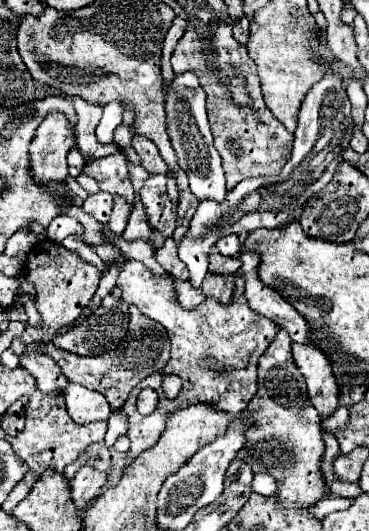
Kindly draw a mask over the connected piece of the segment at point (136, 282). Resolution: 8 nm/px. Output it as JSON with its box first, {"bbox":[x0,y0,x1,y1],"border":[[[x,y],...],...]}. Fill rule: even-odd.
{"bbox":[92,245,278,457],"border":[[[96,245],[92,247],[104,265],[112,265],[118,261],[124,261],[120,265],[116,287],[122,291],[122,301],[128,305],[136,305],[148,319],[158,321],[172,343],[172,355],[170,361],[164,365],[160,372],[152,373],[143,379],[129,394],[128,401],[122,407],[122,413],[128,417],[128,439],[132,443],[130,457],[140,455],[142,451],[154,447],[164,433],[166,417],[170,413],[176,413],[178,409],[184,409],[184,405],[196,405],[196,403],[208,403],[214,405],[218,411],[226,411],[230,415],[238,415],[246,409],[250,399],[256,393],[256,381],[258,381],[258,359],[278,333],[278,325],[258,313],[254,313],[248,307],[248,301],[244,297],[244,273],[238,269],[236,273],[236,287],[232,293],[230,303],[222,305],[214,299],[204,299],[196,309],[184,309],[176,301],[176,289],[174,281],[170,277],[154,277],[150,269],[146,269],[140,261],[130,259],[124,251],[110,247],[110,245]],[[162,375],[178,375],[182,379],[182,389],[176,395],[176,399],[168,399],[162,391]],[[144,388],[152,388],[158,391],[158,407],[152,415],[142,417],[136,411],[136,397]]]}

